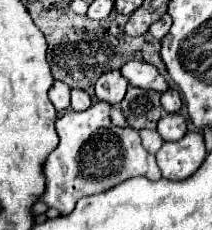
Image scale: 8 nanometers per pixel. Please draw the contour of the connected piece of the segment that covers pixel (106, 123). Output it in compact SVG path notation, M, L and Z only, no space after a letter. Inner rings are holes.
M98 101L86 111L72 111L62 115L56 121L56 131L60 143L42 163L46 191L38 197L38 201L58 209L60 213L70 213L78 199L108 191L126 179L142 175L158 181L162 177L154 155L150 155L142 147L138 131L132 127L116 127L110 123L108 103Z

